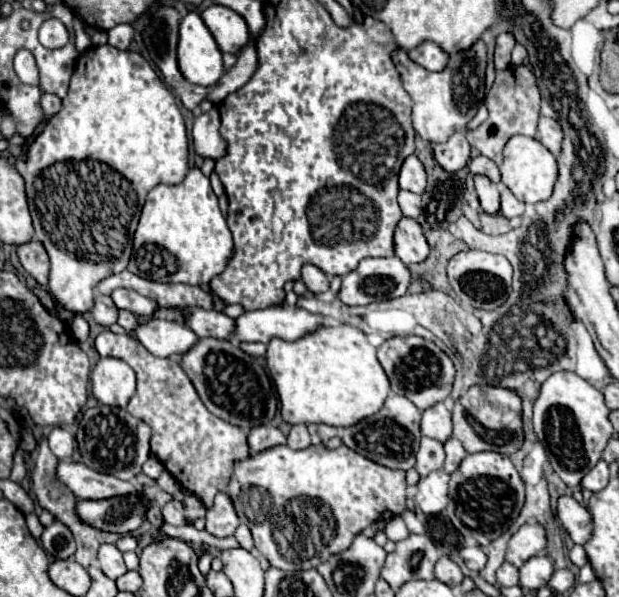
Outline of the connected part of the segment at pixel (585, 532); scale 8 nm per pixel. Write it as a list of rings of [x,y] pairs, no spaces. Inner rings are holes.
[[[561,495],[557,499],[557,519],[567,529],[573,543],[583,545],[591,537],[591,515],[571,495]]]

